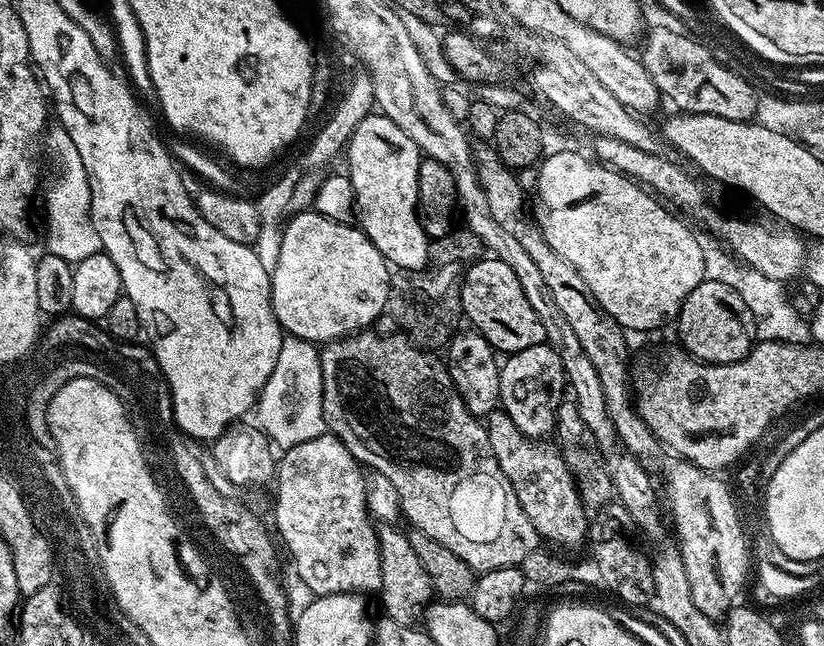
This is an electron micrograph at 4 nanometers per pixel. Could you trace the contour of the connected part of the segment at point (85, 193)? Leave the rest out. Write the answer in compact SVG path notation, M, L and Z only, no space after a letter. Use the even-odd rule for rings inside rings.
M59 122L53 123L47 129L47 136L49 158L56 164L64 165L57 170L56 177L44 196L44 220L48 223L48 229L44 232L44 244L48 247L45 249L47 255L57 256L75 266L82 262L82 258L90 258L90 254L102 251L98 230L94 230L90 214L90 182L82 166L82 154L78 154L78 149L64 127Z

